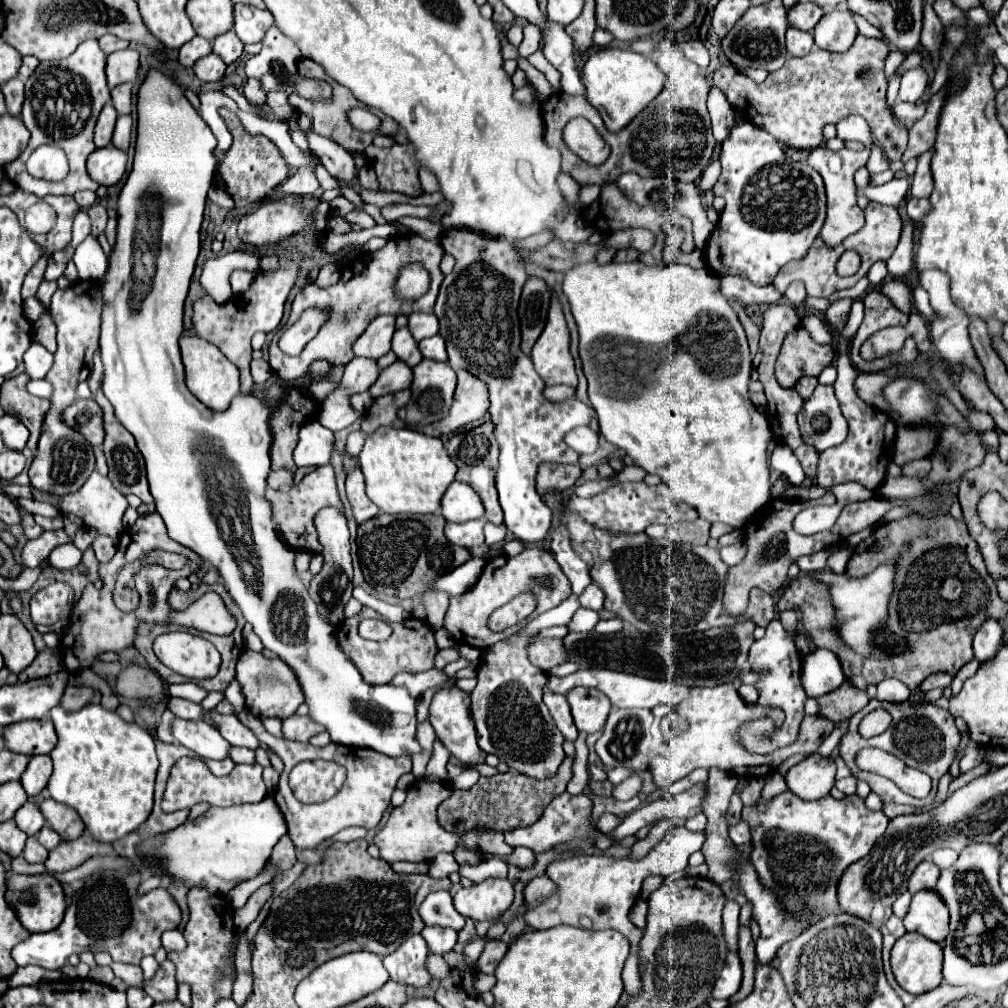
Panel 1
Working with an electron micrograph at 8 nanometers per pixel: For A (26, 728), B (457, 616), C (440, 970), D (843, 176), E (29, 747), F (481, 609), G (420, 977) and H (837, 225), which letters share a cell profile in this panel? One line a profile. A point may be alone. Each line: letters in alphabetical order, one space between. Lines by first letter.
A E
B F
C
D H
G

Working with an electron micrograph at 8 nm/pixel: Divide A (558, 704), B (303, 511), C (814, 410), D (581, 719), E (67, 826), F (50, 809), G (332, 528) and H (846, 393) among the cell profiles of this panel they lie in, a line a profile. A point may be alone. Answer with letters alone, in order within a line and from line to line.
A
B
C
D
E F
G
H

